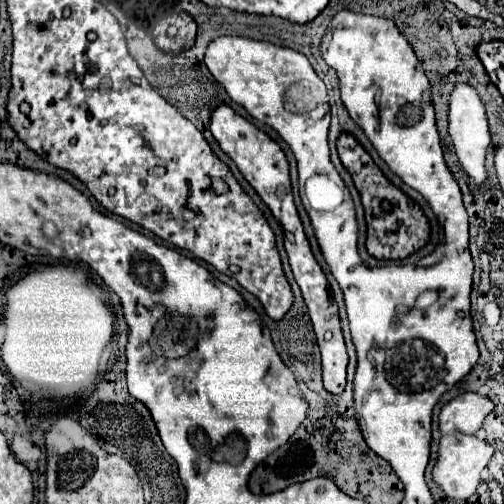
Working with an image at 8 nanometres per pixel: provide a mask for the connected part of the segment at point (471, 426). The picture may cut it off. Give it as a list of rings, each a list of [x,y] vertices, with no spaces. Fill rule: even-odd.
[[[462,393],[448,401],[440,411],[440,433],[474,435],[484,417],[494,409],[494,403],[480,393]]]

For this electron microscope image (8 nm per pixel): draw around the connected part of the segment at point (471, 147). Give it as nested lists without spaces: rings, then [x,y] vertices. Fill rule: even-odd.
[[[456,83],[450,93],[450,109],[448,109],[448,133],[452,137],[452,143],[456,147],[456,155],[460,159],[460,165],[466,169],[466,173],[476,181],[476,185],[486,185],[486,169],[484,169],[484,155],[490,145],[490,131],[488,131],[488,119],[484,105],[480,101],[480,95],[474,87],[468,83]]]

